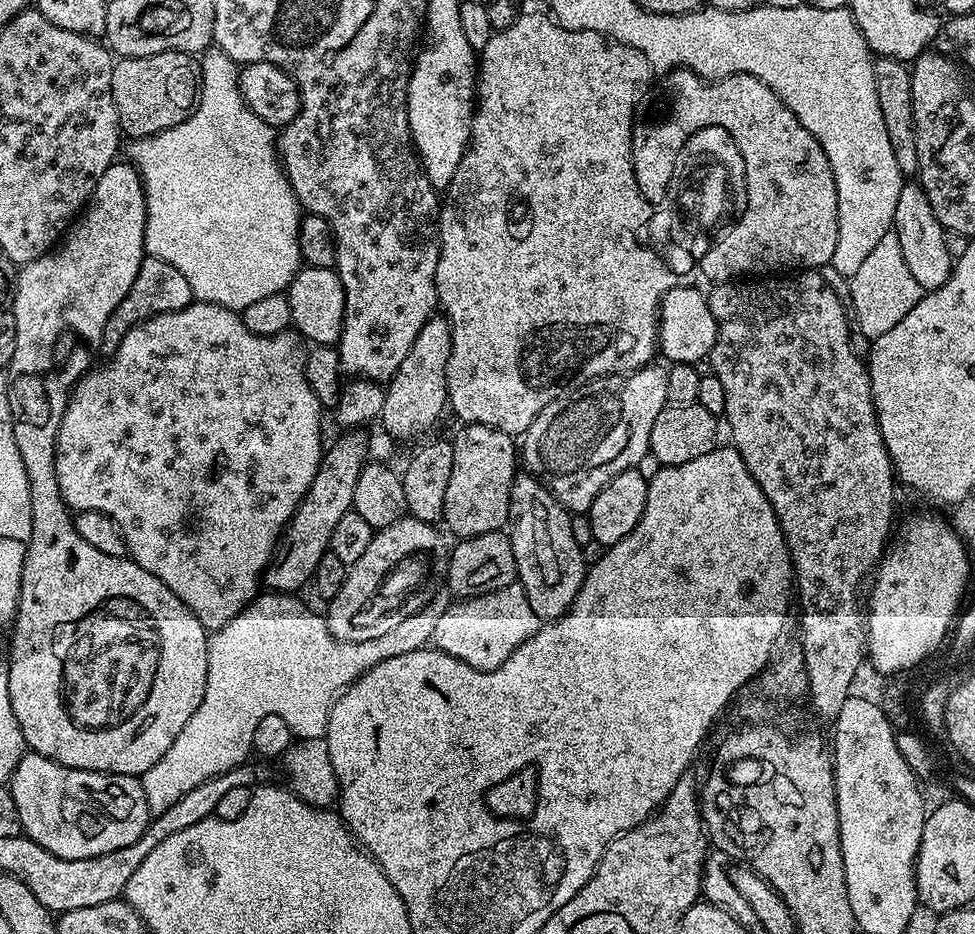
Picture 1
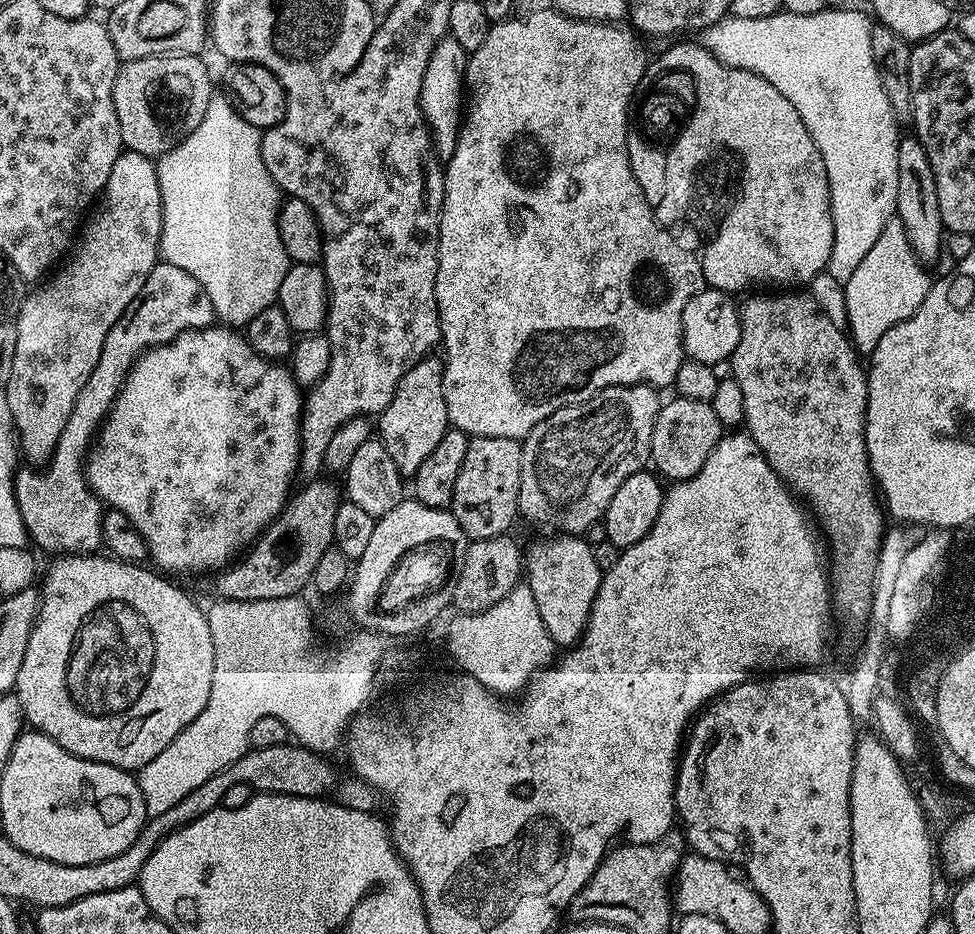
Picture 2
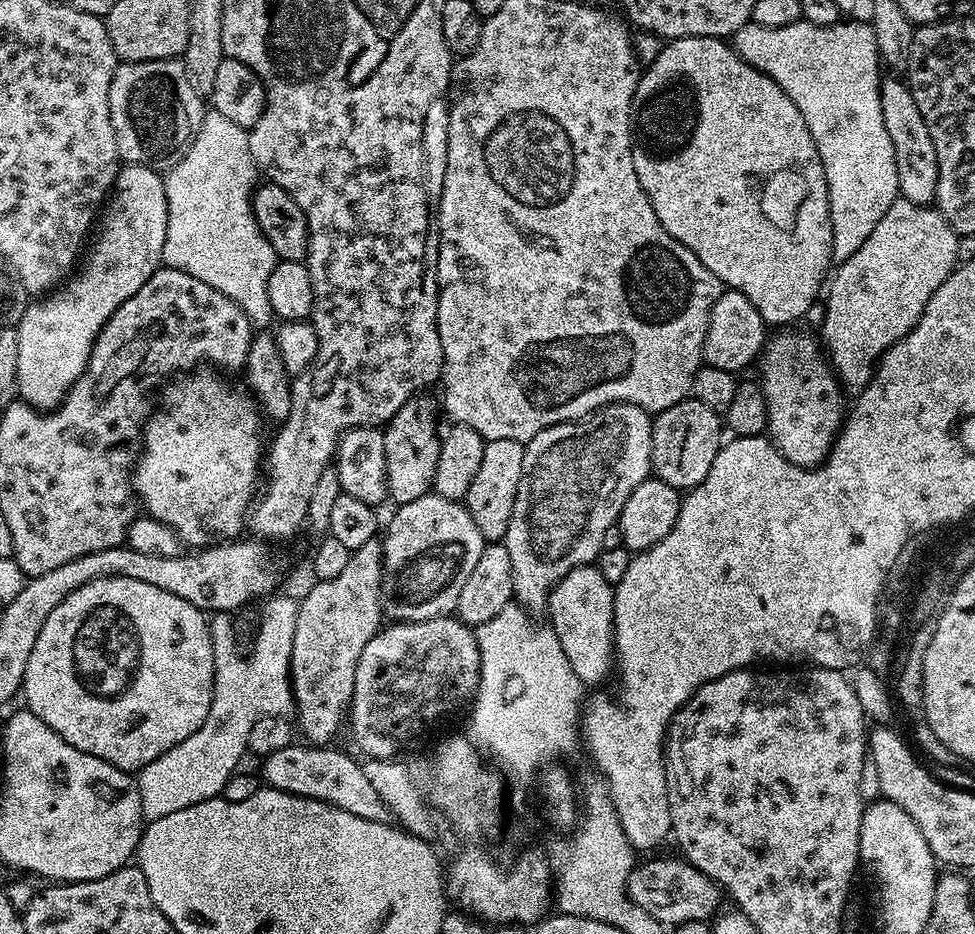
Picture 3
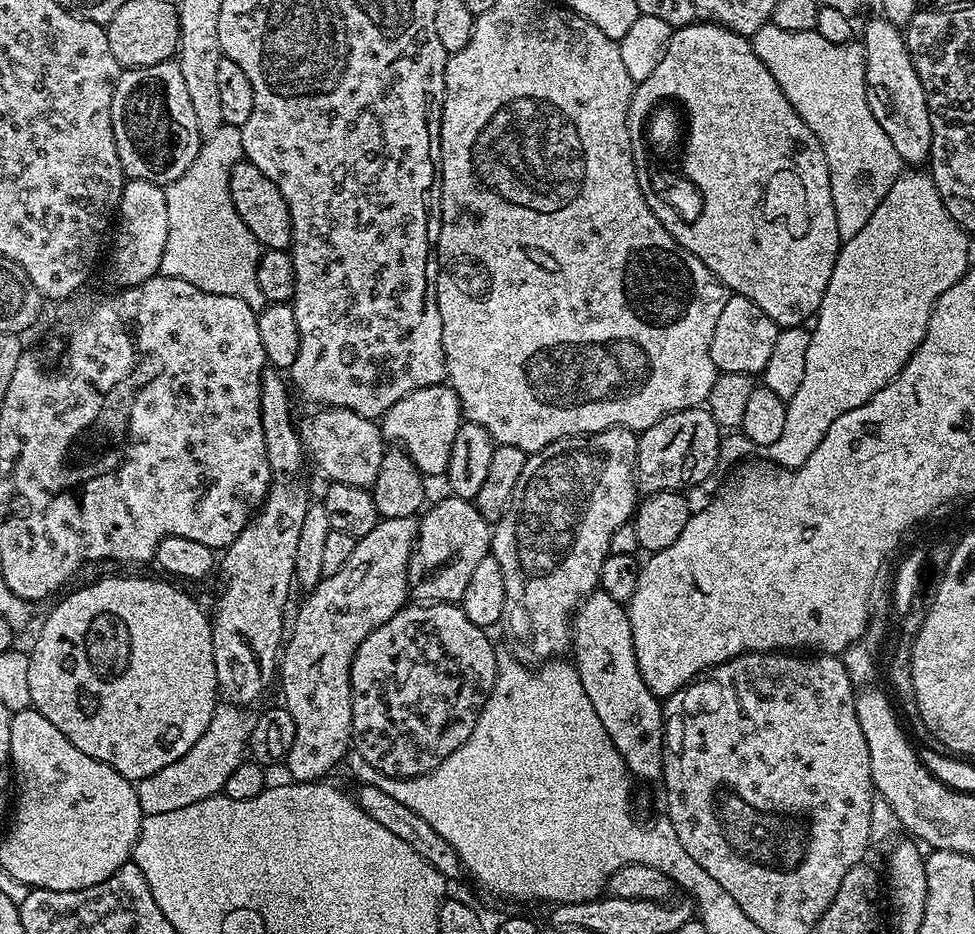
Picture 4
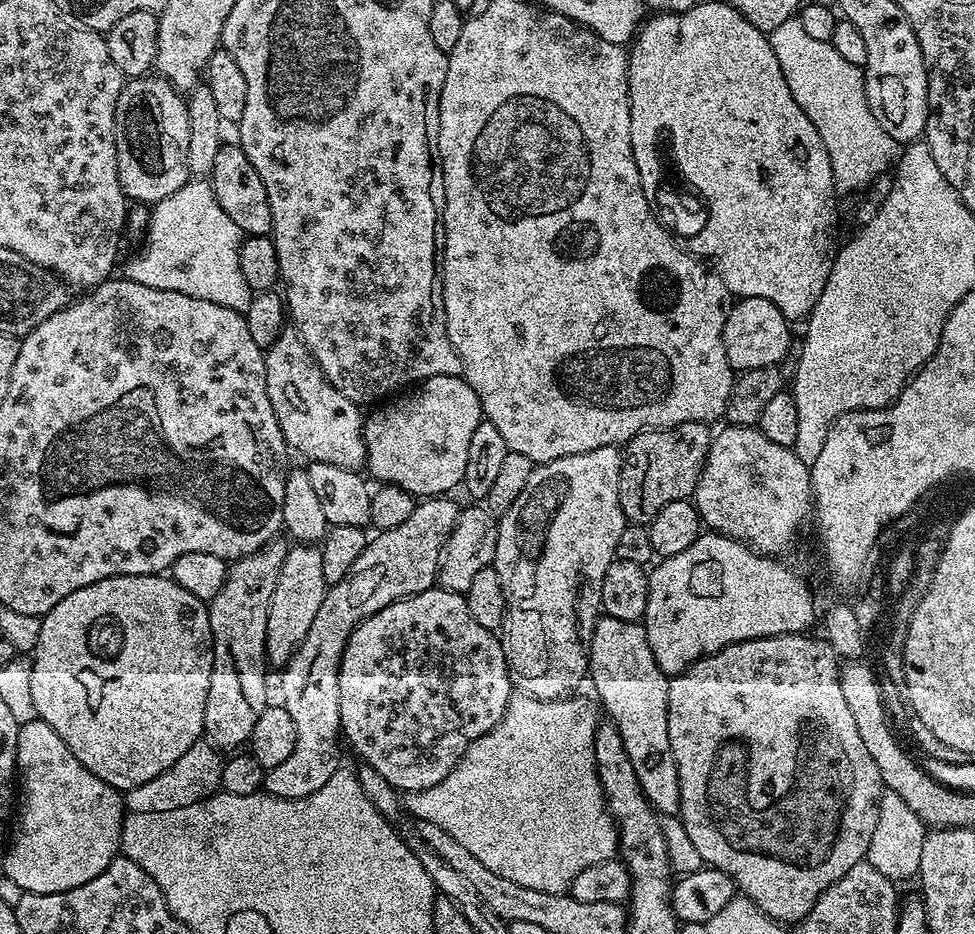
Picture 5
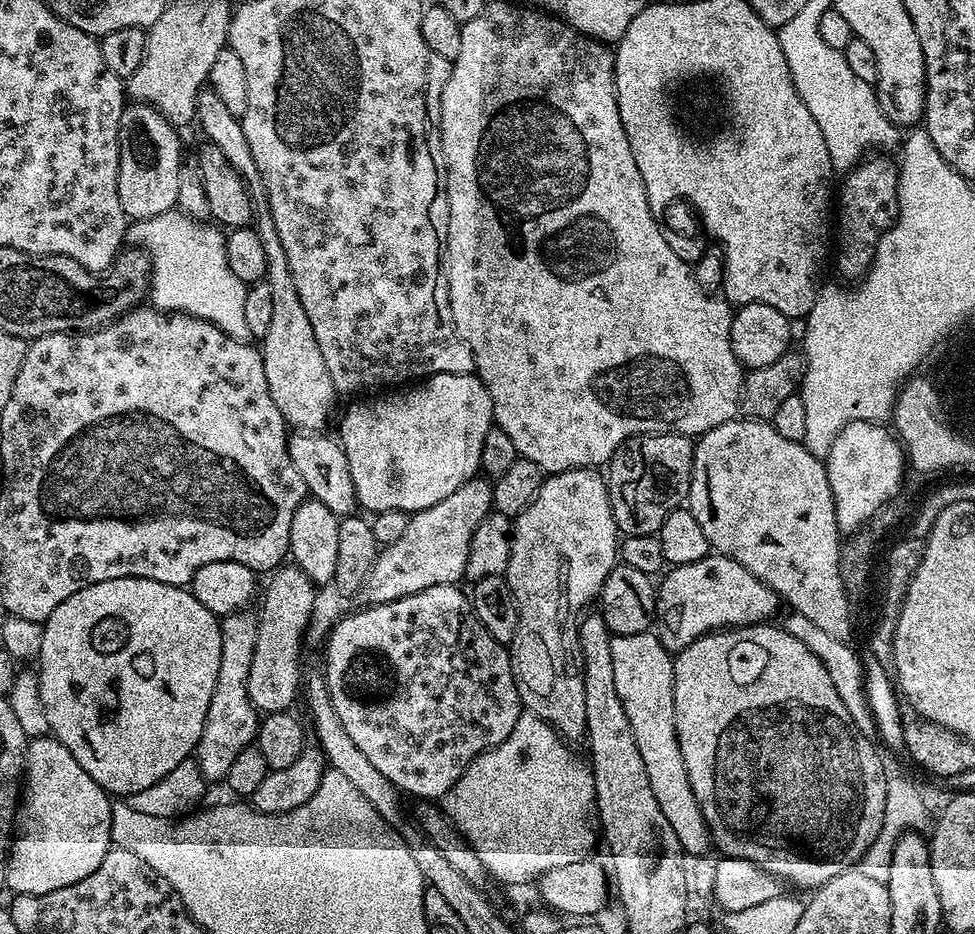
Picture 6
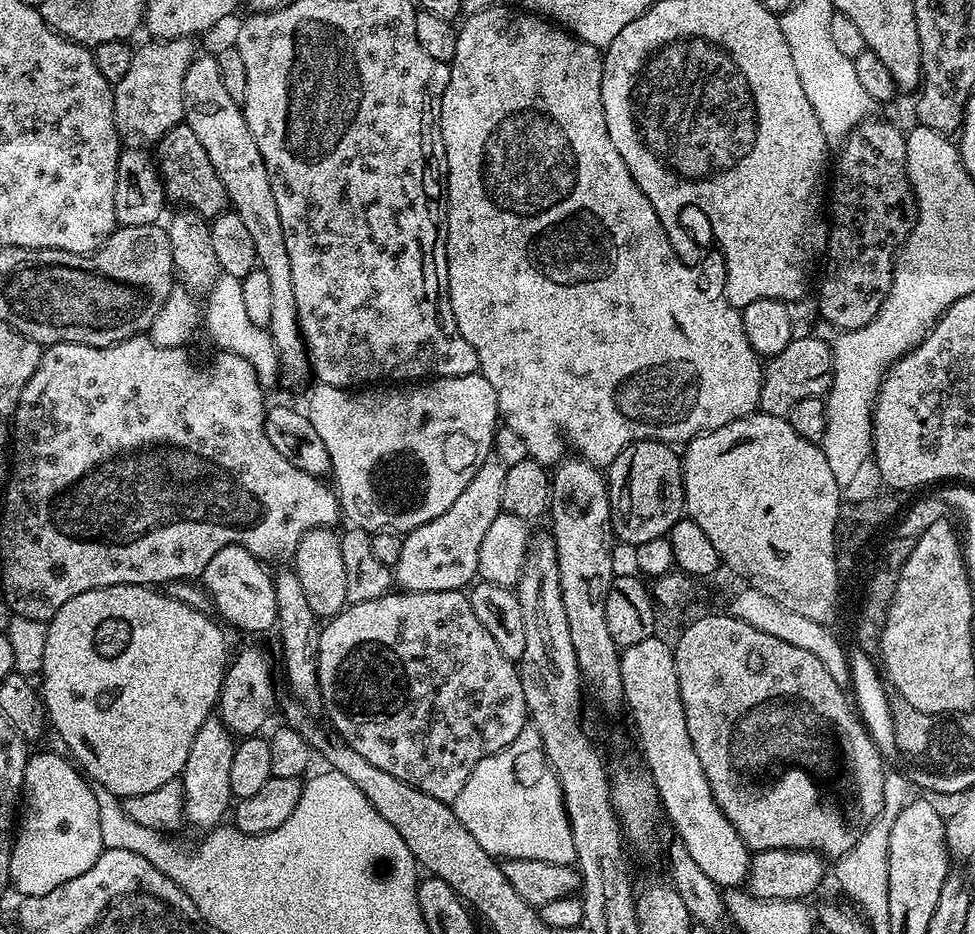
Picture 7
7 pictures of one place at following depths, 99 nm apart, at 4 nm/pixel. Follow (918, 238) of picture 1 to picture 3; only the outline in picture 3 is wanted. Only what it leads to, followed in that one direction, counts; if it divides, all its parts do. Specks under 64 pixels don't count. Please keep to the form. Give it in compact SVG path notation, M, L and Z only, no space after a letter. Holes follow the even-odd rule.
M900 78L880 81L880 101L882 102L882 122L886 122L886 134L890 134L890 146L894 146L894 162L898 166L899 195L905 200L931 205L938 190L938 154L934 154L934 138L926 130L926 118L914 102L907 83Z

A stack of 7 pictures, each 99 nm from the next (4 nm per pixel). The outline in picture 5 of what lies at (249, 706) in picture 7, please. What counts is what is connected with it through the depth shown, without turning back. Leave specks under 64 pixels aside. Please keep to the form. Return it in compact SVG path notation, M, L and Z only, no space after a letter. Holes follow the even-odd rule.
M293 543L282 562L282 570L278 574L278 586L274 586L274 598L270 598L270 614L266 622L266 654L269 665L283 666L292 656L292 651L299 646L302 638L306 638L306 630L310 630L310 622L314 622L314 614L322 606L322 598L328 593L330 585L322 578L322 554L316 544Z

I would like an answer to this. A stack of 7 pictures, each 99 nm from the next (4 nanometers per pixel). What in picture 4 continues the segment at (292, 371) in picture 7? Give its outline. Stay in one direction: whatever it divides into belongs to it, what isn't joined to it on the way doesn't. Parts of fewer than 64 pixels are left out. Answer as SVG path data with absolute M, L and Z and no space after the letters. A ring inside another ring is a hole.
M327 406L316 410L313 416L308 416L298 424L300 439L304 442L307 455L310 460L320 467L320 472L333 484L345 484L346 486L358 486L371 490L375 486L382 465L382 458L386 451L386 441L379 423L368 420L362 414L354 414L345 408L329 408Z

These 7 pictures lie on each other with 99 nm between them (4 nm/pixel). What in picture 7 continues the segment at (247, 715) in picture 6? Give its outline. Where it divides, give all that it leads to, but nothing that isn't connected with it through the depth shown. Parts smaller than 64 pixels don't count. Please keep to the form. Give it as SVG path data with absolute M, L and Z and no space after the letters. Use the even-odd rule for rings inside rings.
M218 718L202 722L202 730L194 734L190 754L186 754L186 766L182 773L184 785L184 820L199 830L211 830L221 823L224 811L233 803L232 763L237 741L226 725Z

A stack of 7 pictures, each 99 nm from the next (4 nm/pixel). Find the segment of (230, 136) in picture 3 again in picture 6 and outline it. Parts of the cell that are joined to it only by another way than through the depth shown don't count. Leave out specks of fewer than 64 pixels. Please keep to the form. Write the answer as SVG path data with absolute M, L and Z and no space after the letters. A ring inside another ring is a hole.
M173 210L149 220L129 223L126 240L129 245L144 249L152 259L151 307L161 312L184 312L187 316L202 318L235 340L248 340L242 305L246 303L249 285L230 274L224 238L225 233L219 227L191 220L183 212Z

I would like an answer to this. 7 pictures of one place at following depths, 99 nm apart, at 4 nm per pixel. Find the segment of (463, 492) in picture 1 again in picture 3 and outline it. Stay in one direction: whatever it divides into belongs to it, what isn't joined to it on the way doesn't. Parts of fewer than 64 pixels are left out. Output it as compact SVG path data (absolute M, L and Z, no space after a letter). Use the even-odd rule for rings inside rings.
M498 438L484 445L482 462L478 462L474 482L470 482L470 490L466 490L462 503L470 518L474 518L474 526L478 526L485 541L503 541L506 526L510 526L510 518L514 514L514 498L518 498L518 482L522 482L523 457L524 444L518 440Z

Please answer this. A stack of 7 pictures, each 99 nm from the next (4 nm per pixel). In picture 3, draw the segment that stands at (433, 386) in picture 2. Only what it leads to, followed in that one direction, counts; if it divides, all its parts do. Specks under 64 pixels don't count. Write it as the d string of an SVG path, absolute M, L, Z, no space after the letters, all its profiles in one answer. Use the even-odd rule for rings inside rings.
M418 394L404 403L383 427L388 495L395 505L412 502L431 491L440 453L440 432L436 430L438 414L437 401L435 404L428 394Z

